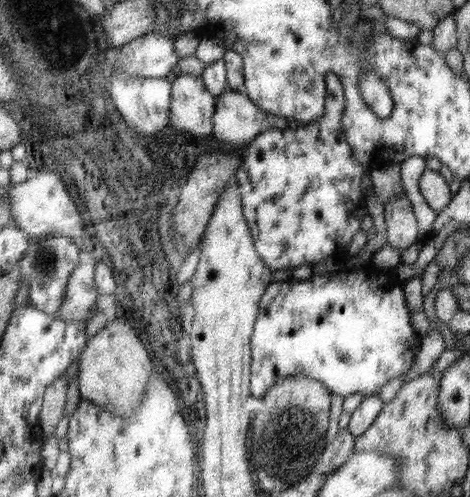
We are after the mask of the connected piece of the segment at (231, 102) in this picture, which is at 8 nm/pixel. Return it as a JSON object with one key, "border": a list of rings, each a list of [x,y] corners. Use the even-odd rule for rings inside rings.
{"border":[[[229,89],[217,97],[212,135],[231,144],[233,150],[245,150],[262,133],[265,116],[267,113],[245,92]]]}

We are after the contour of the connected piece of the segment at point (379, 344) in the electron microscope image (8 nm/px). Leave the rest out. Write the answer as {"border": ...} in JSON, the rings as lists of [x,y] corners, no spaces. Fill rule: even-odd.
{"border":[[[367,267],[363,272],[331,272],[325,276],[315,275],[305,280],[286,280],[273,281],[265,296],[261,299],[261,312],[257,317],[257,324],[255,331],[253,331],[252,338],[252,377],[250,387],[253,397],[262,400],[266,393],[271,390],[278,380],[285,377],[297,377],[303,375],[309,380],[317,379],[323,382],[328,390],[334,395],[351,396],[352,394],[361,393],[363,397],[377,395],[377,391],[382,386],[386,386],[393,379],[403,377],[409,373],[409,369],[413,368],[413,361],[417,358],[419,347],[421,346],[422,338],[417,334],[417,330],[411,324],[411,310],[407,308],[407,300],[405,300],[405,290],[402,283],[391,283],[391,278],[385,278],[382,272],[379,272],[375,267]]]}

